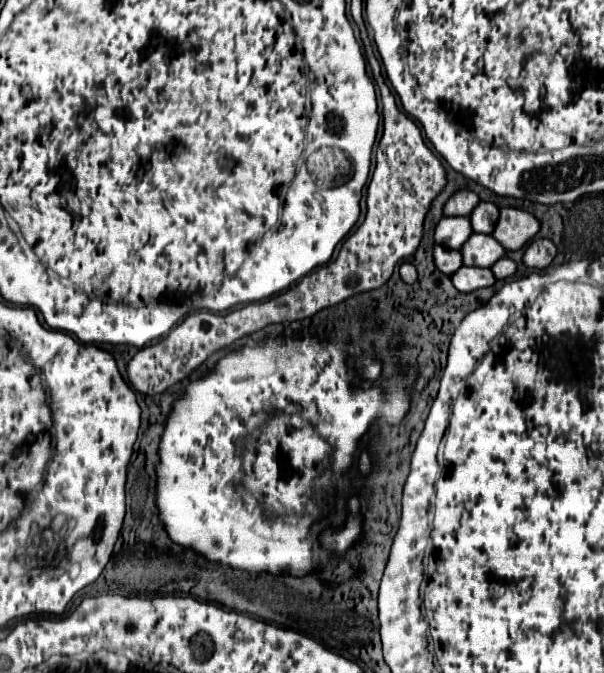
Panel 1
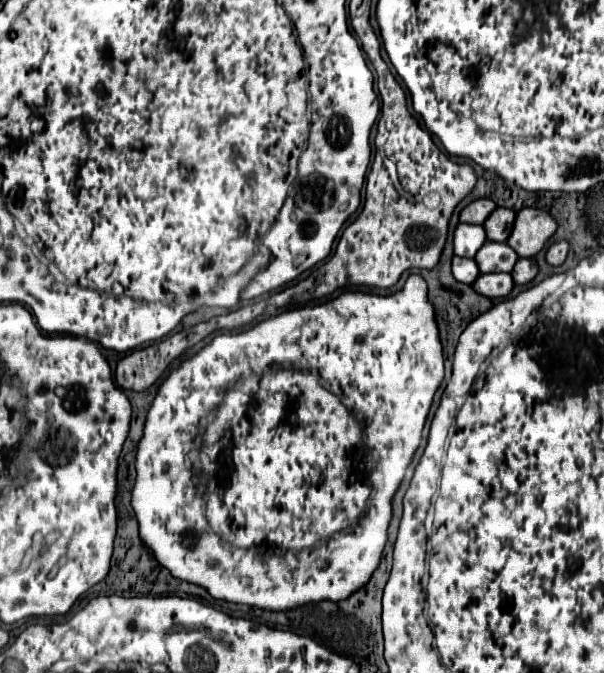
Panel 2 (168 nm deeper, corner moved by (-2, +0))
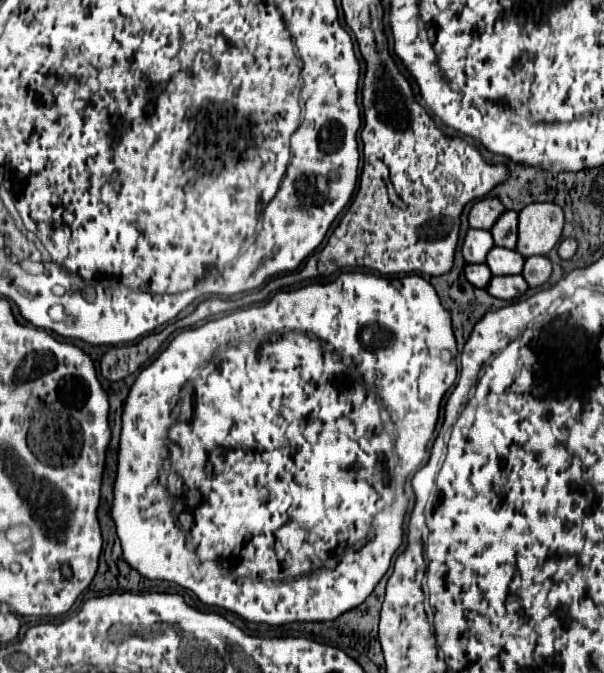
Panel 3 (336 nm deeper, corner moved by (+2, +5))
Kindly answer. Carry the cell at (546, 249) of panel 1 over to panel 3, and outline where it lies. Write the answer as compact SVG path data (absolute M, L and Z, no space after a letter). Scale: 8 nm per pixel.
M564 238L560 244L558 244L558 256L560 258L572 258L576 252L576 240L574 238Z

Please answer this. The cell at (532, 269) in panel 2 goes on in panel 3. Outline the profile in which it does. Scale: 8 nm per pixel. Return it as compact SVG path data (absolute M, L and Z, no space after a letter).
M530 256L524 260L522 276L528 282L528 286L540 286L548 280L552 272L552 264L546 256Z

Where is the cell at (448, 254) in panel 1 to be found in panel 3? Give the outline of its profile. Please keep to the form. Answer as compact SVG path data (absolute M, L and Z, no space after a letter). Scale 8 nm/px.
M466 264L464 274L466 274L466 280L470 280L478 288L486 288L488 280L492 278L492 274L490 274L486 264Z

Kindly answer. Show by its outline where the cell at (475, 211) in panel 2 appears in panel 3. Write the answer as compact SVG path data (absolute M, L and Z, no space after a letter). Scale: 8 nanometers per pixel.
M482 198L470 208L468 224L470 224L470 228L490 230L502 212L504 212L504 206L498 198Z

